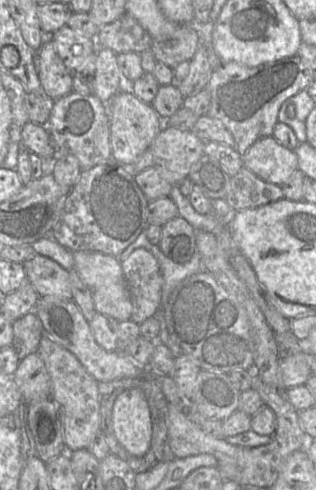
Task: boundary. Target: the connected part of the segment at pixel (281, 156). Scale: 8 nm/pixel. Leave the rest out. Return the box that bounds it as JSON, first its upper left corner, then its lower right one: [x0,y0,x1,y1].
[242,136,298,186]

